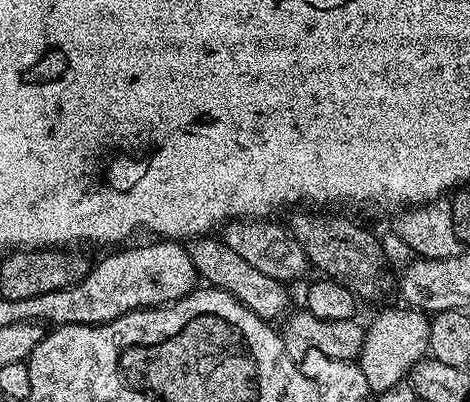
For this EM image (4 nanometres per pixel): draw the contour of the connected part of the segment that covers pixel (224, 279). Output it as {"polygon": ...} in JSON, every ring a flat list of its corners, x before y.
{"polygon":[[213,236,196,237,187,249,196,275,200,279,205,278,204,281,208,285,237,297,247,309,253,310,263,320,274,321,273,318,279,315,282,317,288,311,289,298,285,292,286,285,254,269,236,251,230,250,222,239,216,237,213,239]]}

